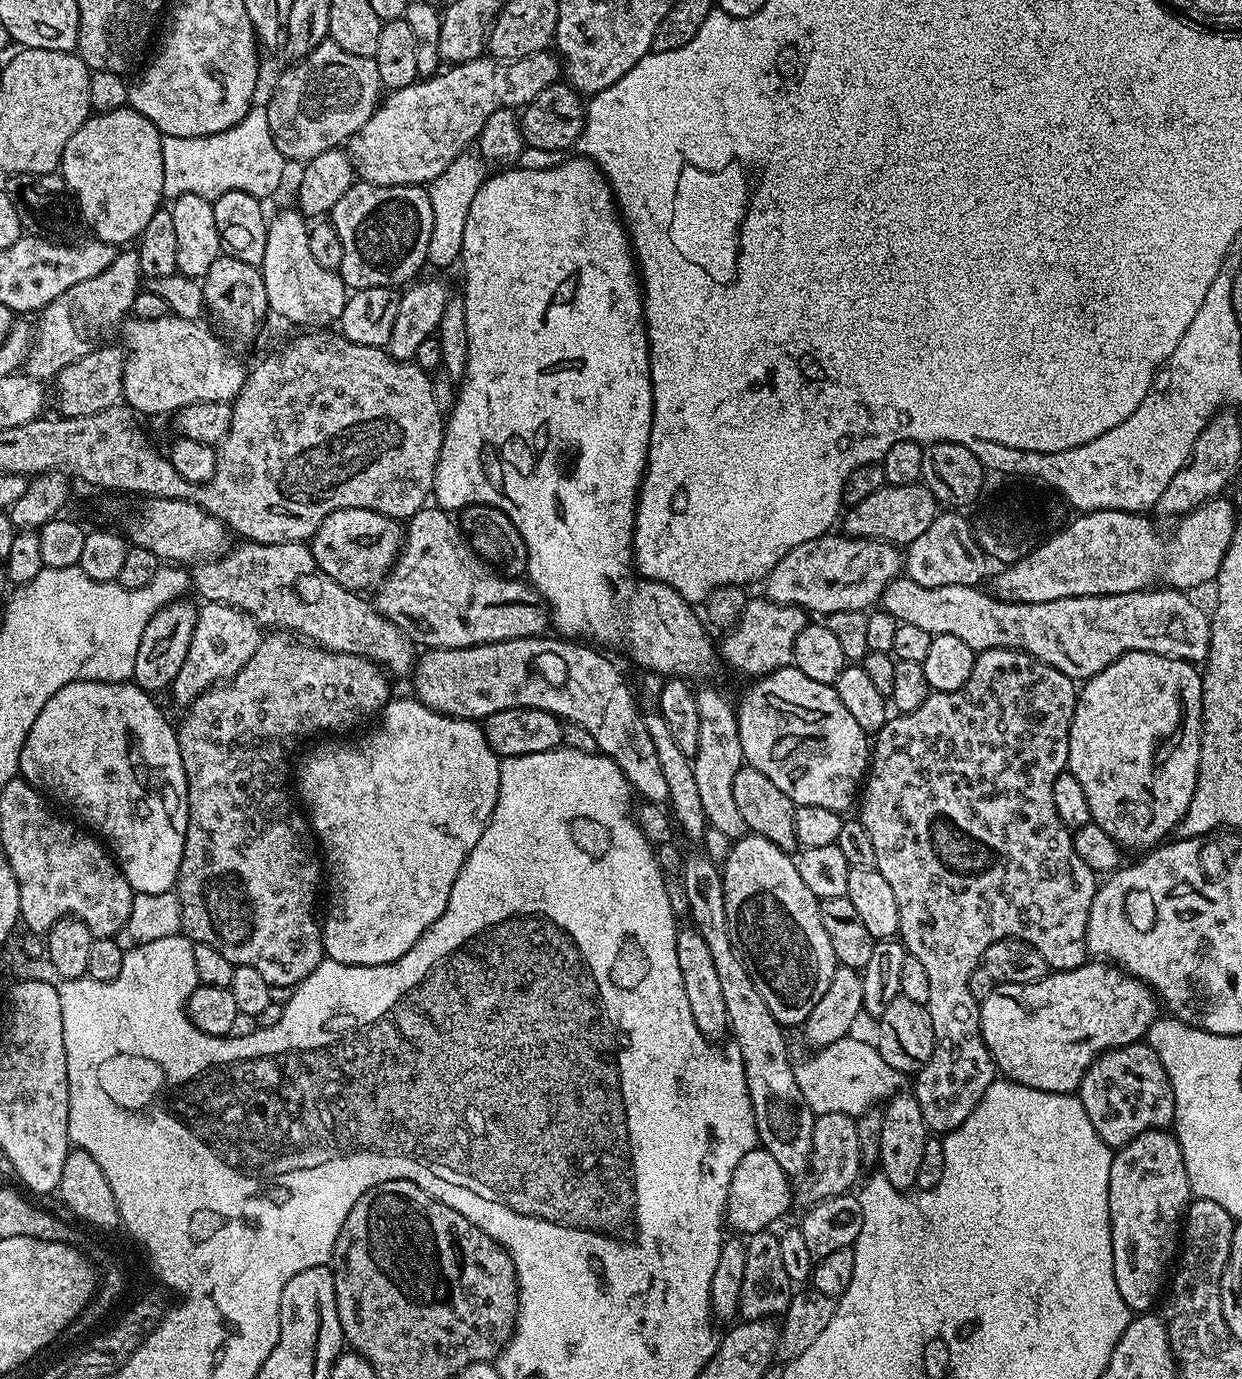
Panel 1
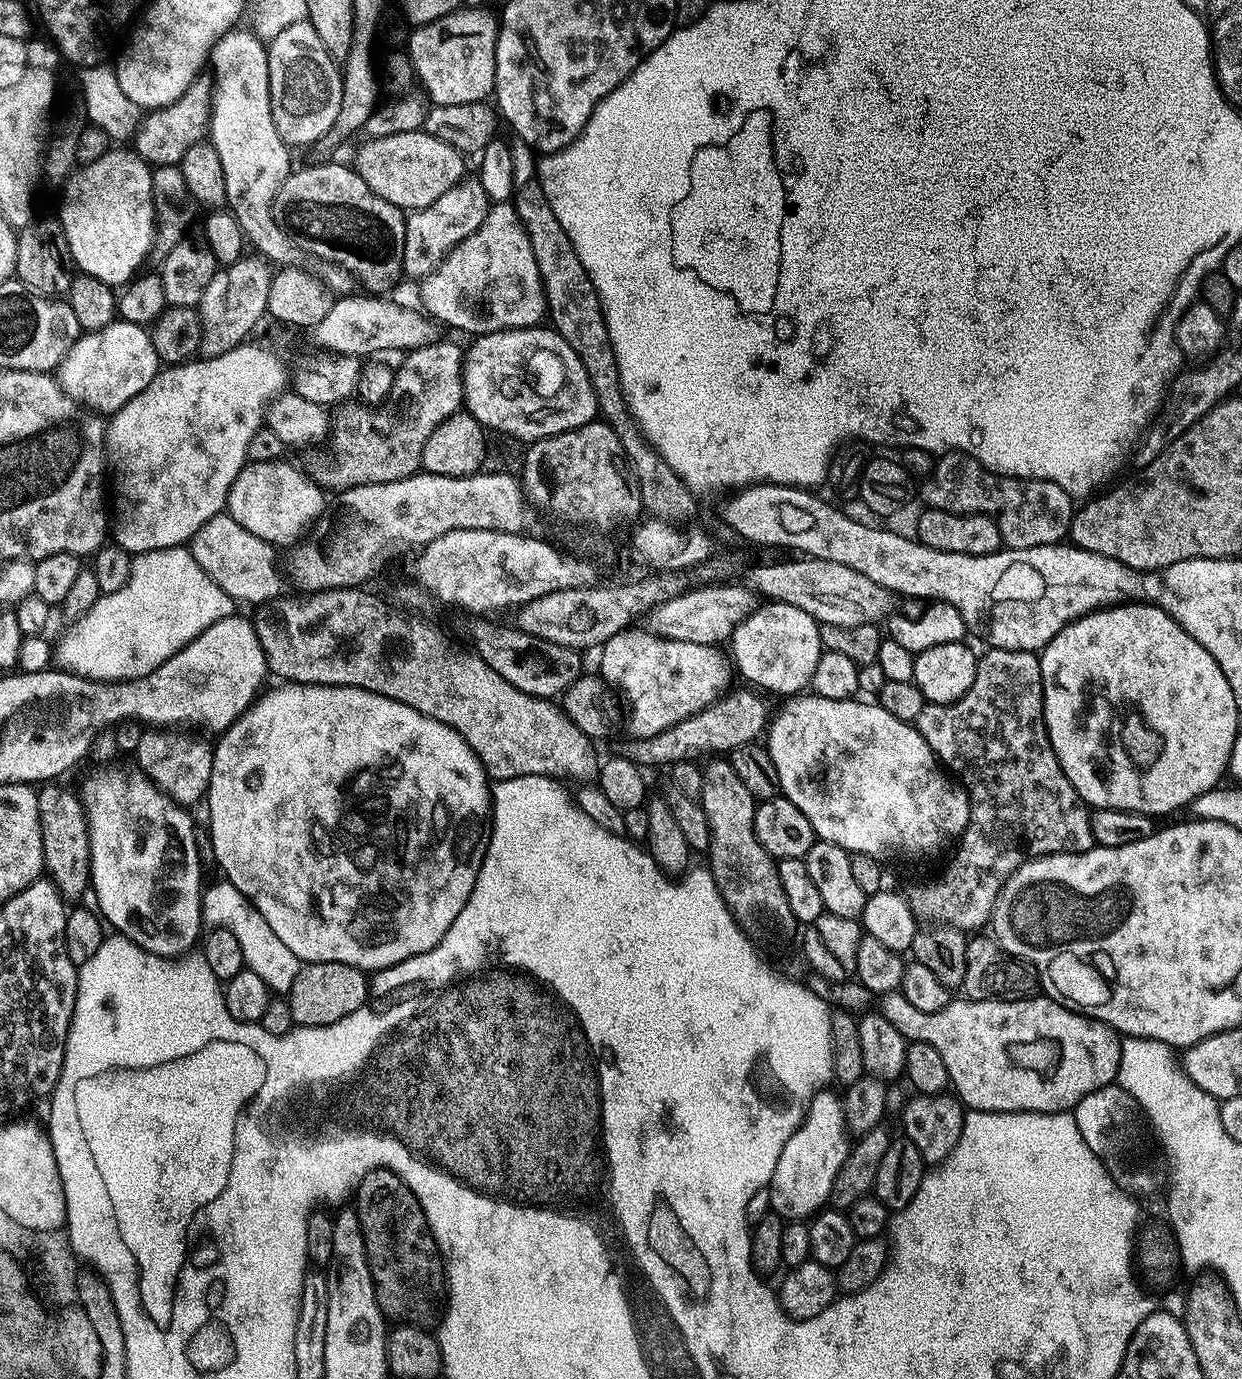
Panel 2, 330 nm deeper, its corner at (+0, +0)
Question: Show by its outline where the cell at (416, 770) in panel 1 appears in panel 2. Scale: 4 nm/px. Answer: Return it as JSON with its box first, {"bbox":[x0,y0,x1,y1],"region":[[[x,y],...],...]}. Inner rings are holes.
{"bbox":[206,682,492,970],"region":[[[288,682],[280,687],[284,688],[265,691],[214,744],[212,773],[206,793],[206,825],[212,834],[219,871],[228,875],[225,876],[227,883],[251,900],[262,918],[270,922],[278,938],[301,962],[346,963],[361,970],[379,970],[400,964],[411,956],[426,954],[442,942],[442,934],[446,934],[454,918],[462,914],[462,906],[466,906],[474,890],[478,870],[488,849],[492,793],[490,777],[482,762],[450,726],[394,698],[386,698],[365,688],[337,684]]]}

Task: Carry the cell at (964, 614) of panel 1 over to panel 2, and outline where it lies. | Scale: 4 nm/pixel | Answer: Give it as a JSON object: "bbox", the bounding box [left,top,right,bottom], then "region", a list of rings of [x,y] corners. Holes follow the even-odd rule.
{"bbox":[746,558,893,626],"region":[[[798,558],[784,560],[781,564],[764,564],[756,568],[746,579],[747,587],[766,595],[769,601],[792,603],[819,621],[834,626],[879,625],[893,611],[893,593],[878,582],[872,582],[850,566],[838,562]]]}

